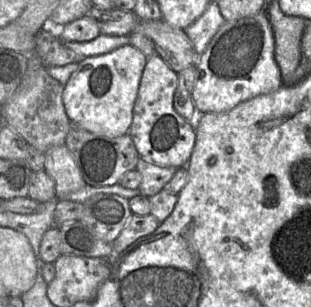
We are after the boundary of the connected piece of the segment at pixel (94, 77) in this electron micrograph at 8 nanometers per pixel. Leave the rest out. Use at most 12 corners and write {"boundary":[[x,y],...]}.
{"boundary":[[131,45],[81,59],[70,121],[128,134],[147,59]]}

